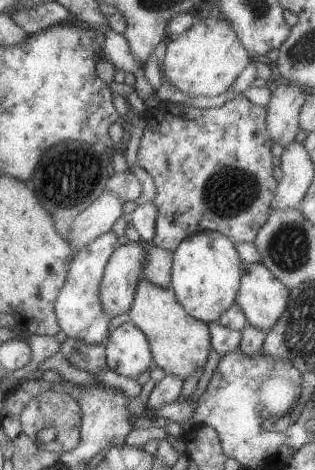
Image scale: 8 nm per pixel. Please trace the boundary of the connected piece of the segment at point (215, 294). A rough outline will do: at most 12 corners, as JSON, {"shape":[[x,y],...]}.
{"shape":[[216,231],[173,252],[171,289],[206,324],[236,300],[242,263]]}

